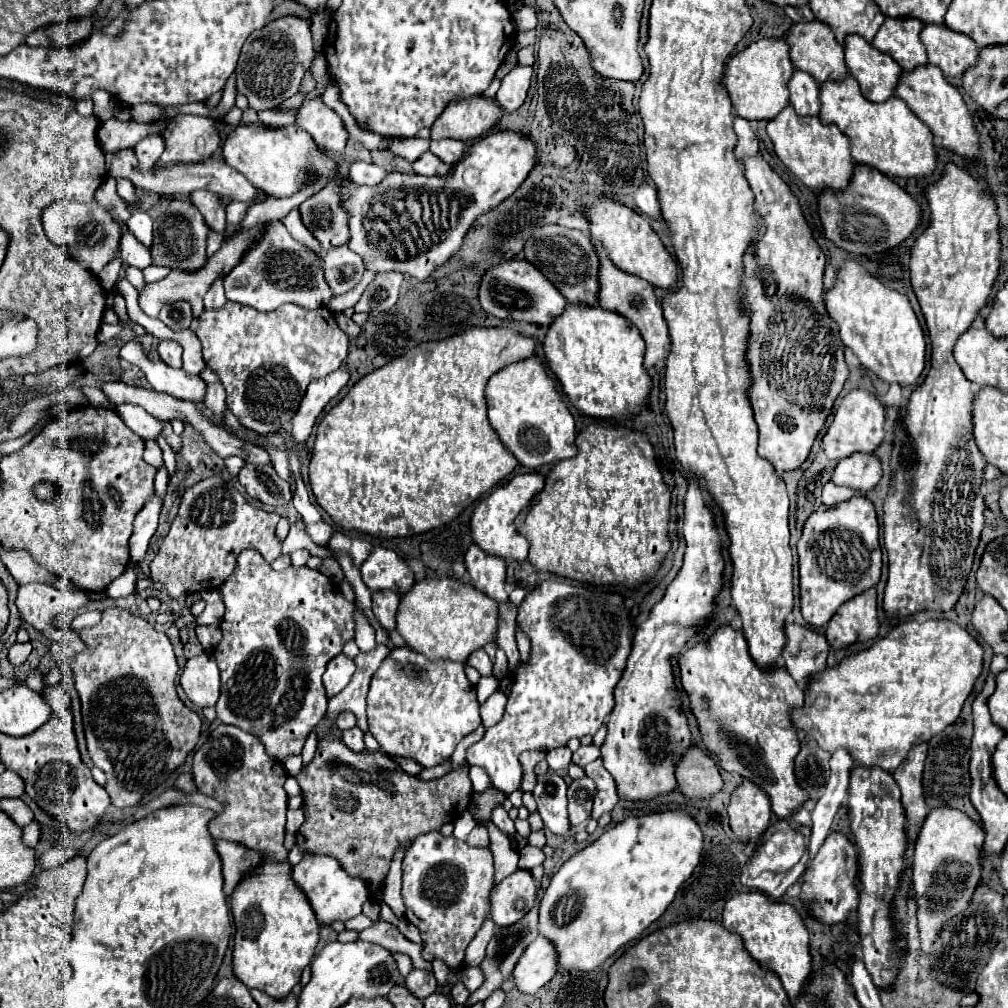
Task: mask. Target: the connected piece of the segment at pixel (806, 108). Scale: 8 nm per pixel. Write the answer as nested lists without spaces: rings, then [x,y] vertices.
[[[795,70],[791,80],[789,80],[789,102],[795,108],[795,112],[799,112],[801,116],[817,116],[819,114],[819,84],[817,80],[803,72],[803,70]]]

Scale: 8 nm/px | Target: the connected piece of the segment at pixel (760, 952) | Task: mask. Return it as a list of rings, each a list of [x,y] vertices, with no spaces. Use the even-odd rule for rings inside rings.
[[[739,892],[725,902],[721,916],[723,926],[743,938],[745,948],[751,952],[751,956],[781,978],[785,992],[789,994],[791,1002],[795,1002],[803,982],[811,974],[809,934],[799,912],[791,904],[777,902],[761,892]]]

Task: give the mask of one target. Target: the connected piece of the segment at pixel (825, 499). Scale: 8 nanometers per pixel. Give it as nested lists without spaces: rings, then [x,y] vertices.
[[[827,482],[823,486],[823,494],[821,494],[821,502],[825,506],[833,506],[833,504],[839,504],[843,500],[849,500],[851,496],[855,496],[855,490],[847,488],[847,486],[837,486],[833,482]]]

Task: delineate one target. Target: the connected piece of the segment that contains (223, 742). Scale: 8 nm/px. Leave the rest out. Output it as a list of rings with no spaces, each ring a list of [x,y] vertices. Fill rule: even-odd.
[[[219,724],[209,740],[193,756],[193,776],[197,792],[215,798],[223,804],[223,812],[209,822],[213,838],[233,840],[269,854],[273,860],[285,860],[285,812],[287,792],[283,788],[287,772],[279,760],[267,756],[259,738],[227,724]]]

